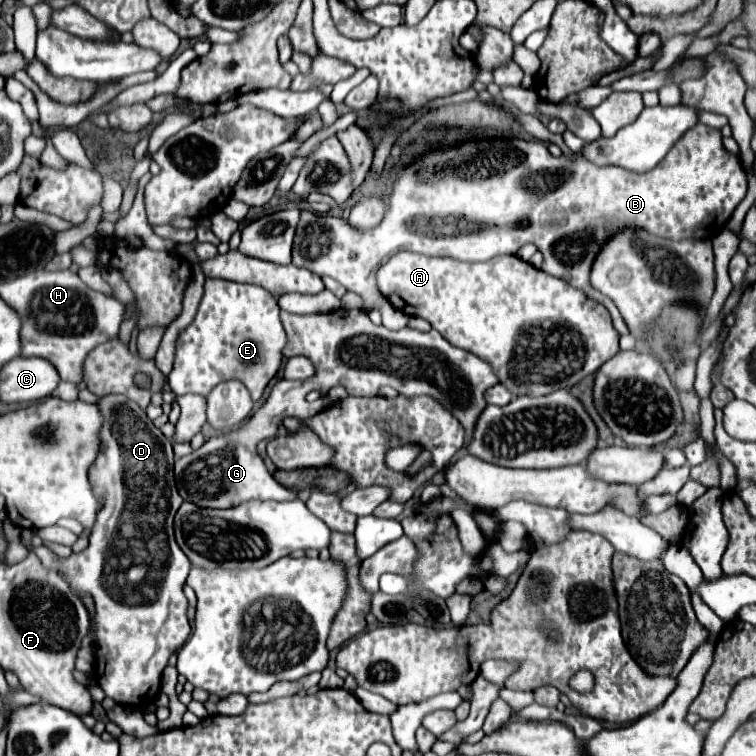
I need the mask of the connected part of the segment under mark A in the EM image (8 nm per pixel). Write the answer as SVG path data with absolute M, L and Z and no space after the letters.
M402 251L378 269L376 279L380 293L394 309L430 321L446 341L454 343L454 347L462 347L492 365L500 381L500 385L494 385L484 393L486 401L492 405L508 405L514 395L538 397L568 389L586 375L592 375L602 361L608 361L618 353L620 335L604 305L588 299L580 289L550 277L516 255L494 257L484 263L464 263L450 257L426 257Z

